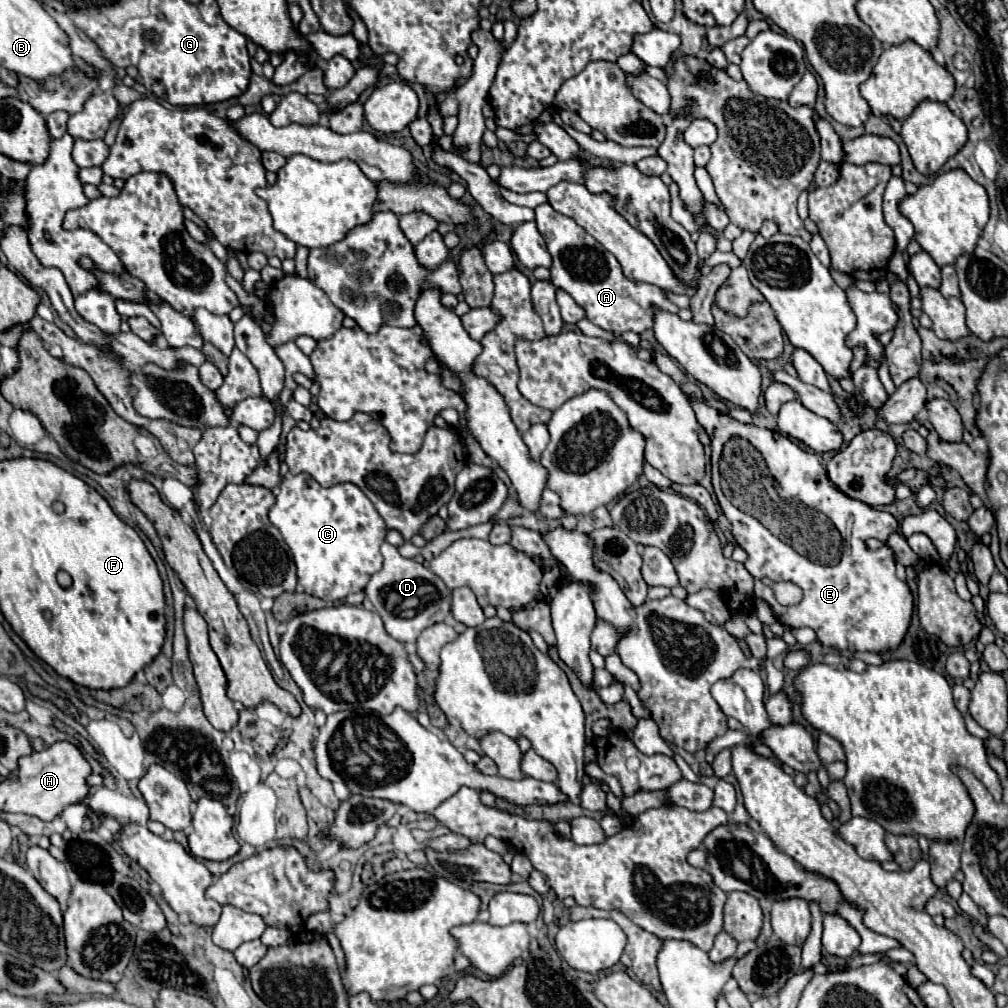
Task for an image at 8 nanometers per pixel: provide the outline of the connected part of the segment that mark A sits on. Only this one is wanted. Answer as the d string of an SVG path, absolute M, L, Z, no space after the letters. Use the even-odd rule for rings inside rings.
M541 204L535 208L535 222L553 258L551 282L555 284L555 288L563 288L565 292L569 292L573 300L585 310L587 320L591 320L595 326L615 334L627 330L641 334L653 328L655 308L671 314L679 312L679 308L671 300L667 300L667 296L653 284L635 284L633 280L627 280L615 256L609 258L607 250L593 236L589 236L569 216L555 212L551 204Z

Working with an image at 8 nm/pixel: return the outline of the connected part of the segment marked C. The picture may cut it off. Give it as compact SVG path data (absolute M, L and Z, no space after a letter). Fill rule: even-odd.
M287 474L269 510L269 520L279 528L297 564L299 584L307 594L335 602L361 592L367 580L379 572L379 546L387 526L371 500L351 482L323 488L309 474Z

